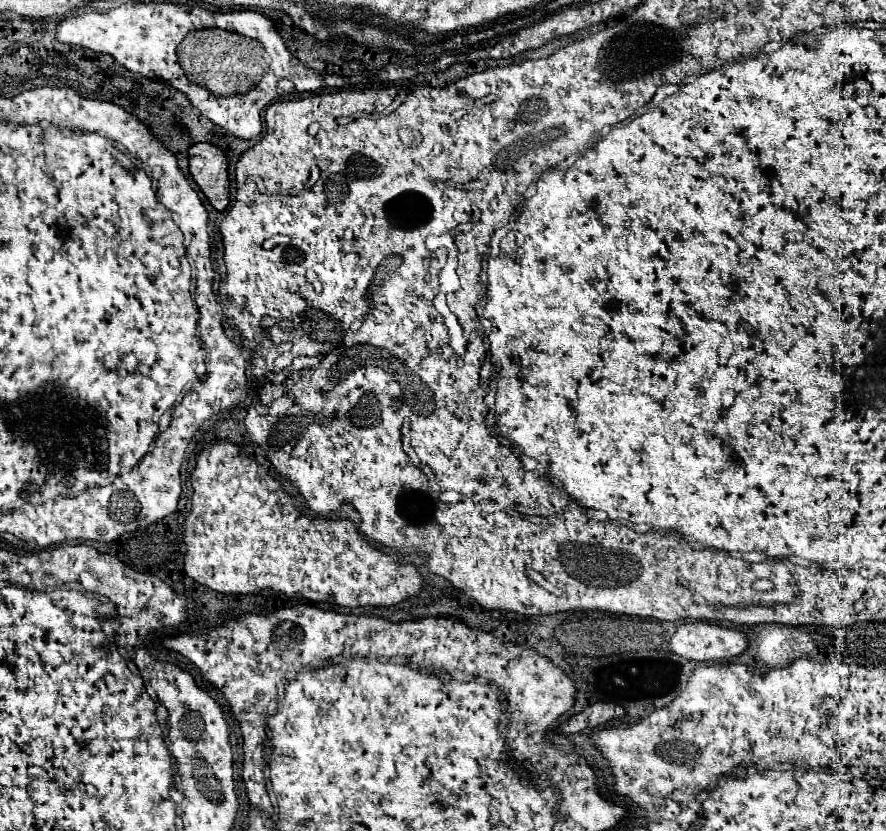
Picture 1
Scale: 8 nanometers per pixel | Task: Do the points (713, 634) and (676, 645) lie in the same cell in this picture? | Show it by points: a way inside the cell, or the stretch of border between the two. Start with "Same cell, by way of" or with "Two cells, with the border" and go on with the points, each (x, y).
Same cell, by way of (696, 649)

